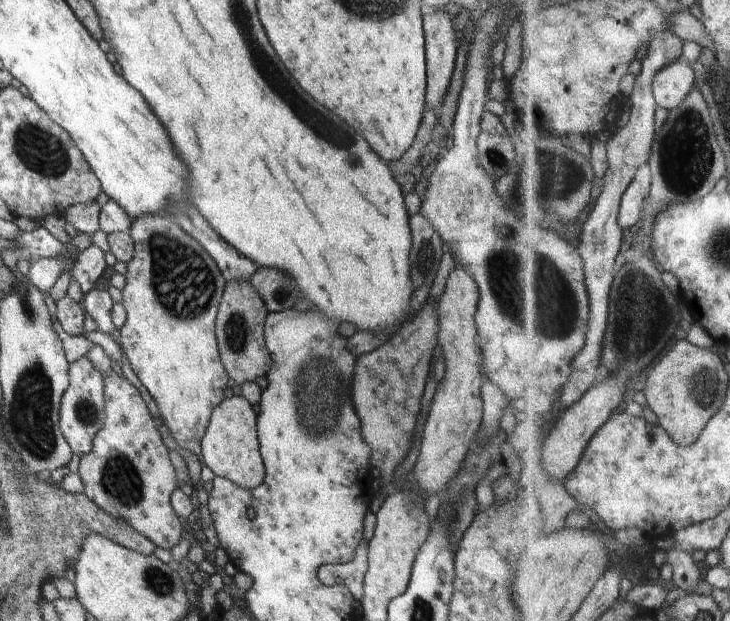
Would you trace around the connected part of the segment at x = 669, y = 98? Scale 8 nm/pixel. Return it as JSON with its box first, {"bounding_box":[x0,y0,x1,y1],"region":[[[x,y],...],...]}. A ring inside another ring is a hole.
{"bounding_box":[654,60,697,111],"region":[[[681,60],[666,67],[654,81],[657,103],[668,111],[677,109],[697,86],[697,74],[693,67]]]}

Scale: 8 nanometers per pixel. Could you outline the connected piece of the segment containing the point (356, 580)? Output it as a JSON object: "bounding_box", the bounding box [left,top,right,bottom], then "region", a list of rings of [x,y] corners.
{"bounding_box":[318,541,368,604],"region":[[[361,541],[354,558],[344,566],[322,566],[318,570],[320,582],[325,585],[344,585],[352,593],[353,599],[362,604],[363,580],[368,570],[368,546]]]}

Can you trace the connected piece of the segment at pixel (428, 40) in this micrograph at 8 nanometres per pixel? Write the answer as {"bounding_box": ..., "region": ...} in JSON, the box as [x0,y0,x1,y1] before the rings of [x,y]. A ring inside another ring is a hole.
{"bounding_box":[423,8,460,111],"region":[[[442,8],[437,9],[436,12],[423,16],[424,36],[425,36],[425,59],[427,68],[427,84],[425,88],[425,106],[430,110],[439,111],[444,98],[446,98],[446,91],[450,86],[452,73],[454,72],[456,52],[460,46],[460,38],[454,30],[452,18],[448,12],[444,12]]]}

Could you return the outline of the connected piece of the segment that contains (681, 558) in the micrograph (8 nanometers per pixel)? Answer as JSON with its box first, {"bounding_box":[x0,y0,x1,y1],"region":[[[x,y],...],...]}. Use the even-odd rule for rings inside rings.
{"bounding_box":[668,548,705,592],"region":[[[674,548],[668,553],[668,562],[674,570],[674,582],[686,592],[695,592],[694,589],[698,586],[698,582],[705,576],[705,568],[701,567],[694,555],[686,552],[684,548]]]}

